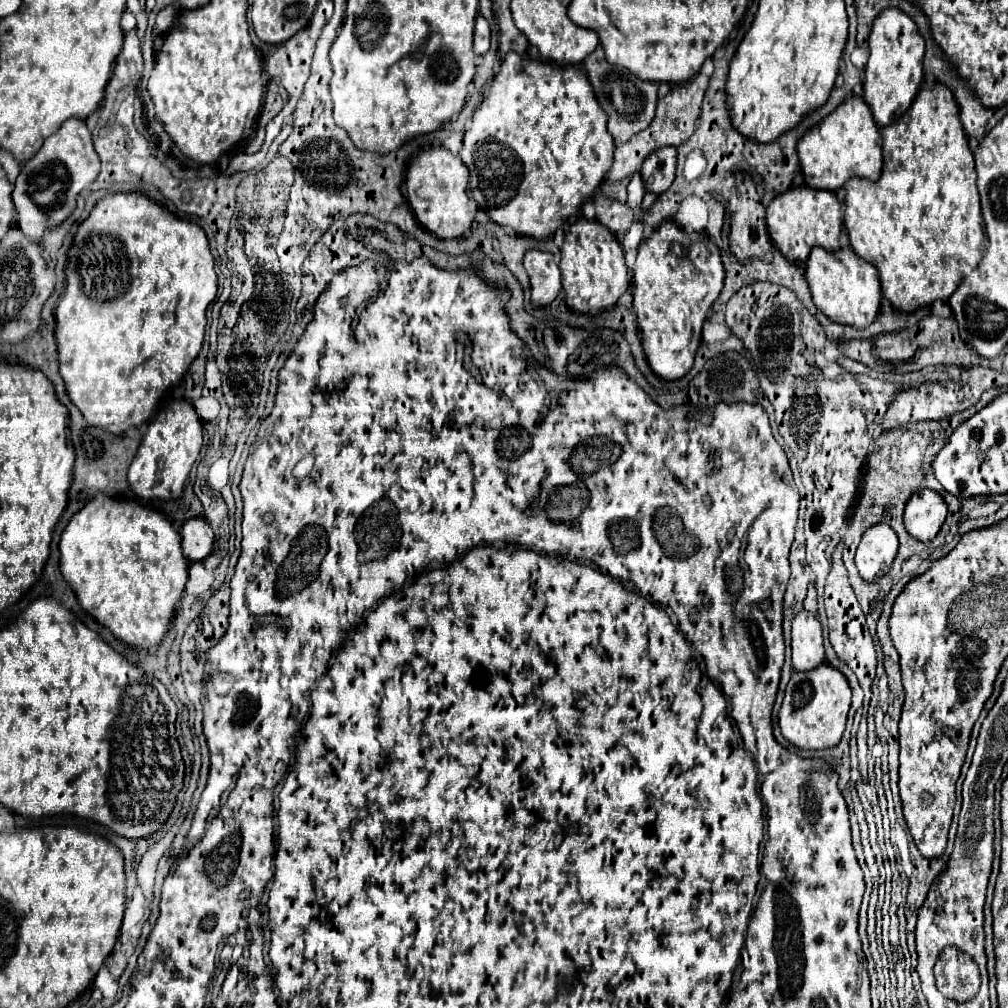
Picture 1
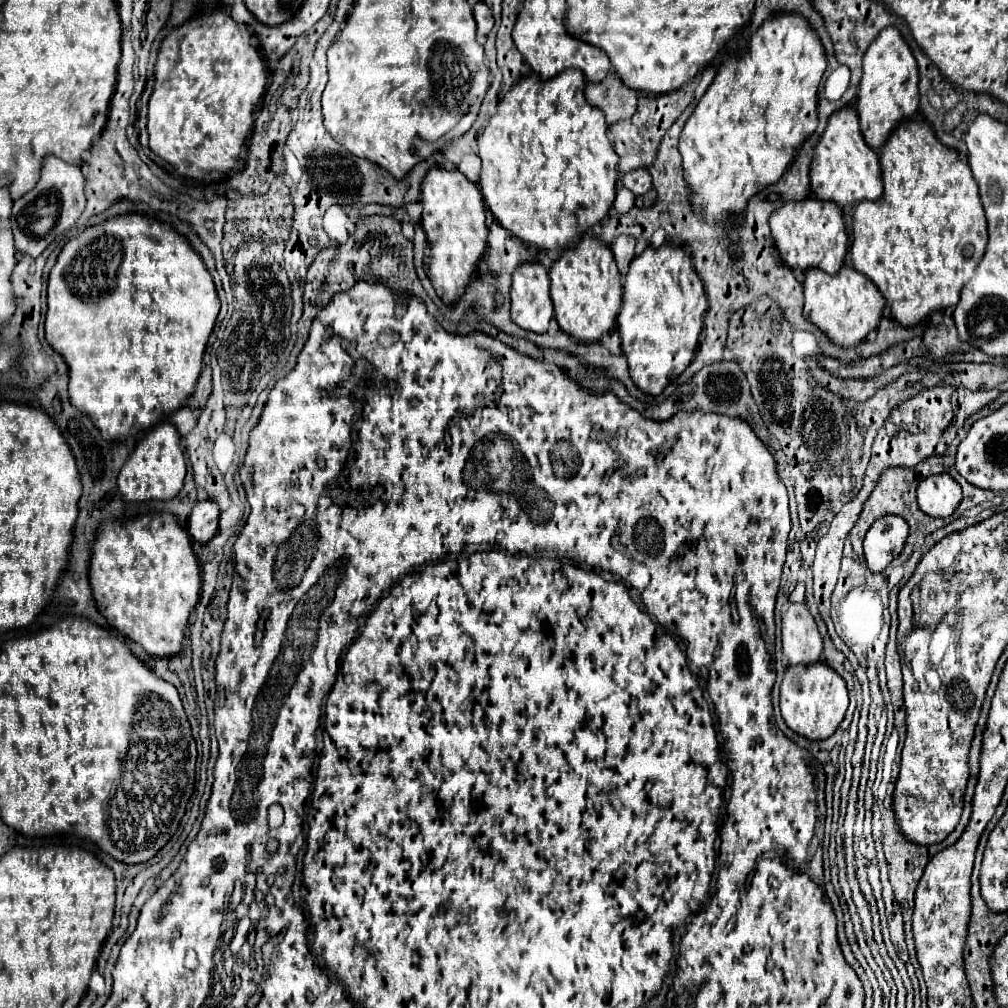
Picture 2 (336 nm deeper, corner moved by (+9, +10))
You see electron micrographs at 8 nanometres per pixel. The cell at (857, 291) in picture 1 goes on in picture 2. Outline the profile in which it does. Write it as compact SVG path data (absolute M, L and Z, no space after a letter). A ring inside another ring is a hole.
M843 267L837 275L823 273L819 269L805 271L805 317L819 327L835 345L839 347L855 347L865 341L865 337L879 327L885 299L879 289L855 269Z

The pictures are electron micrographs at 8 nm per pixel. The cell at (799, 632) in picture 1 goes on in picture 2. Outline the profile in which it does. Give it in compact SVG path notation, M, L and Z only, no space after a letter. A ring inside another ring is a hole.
M791 603L781 623L783 653L791 665L811 665L821 659L823 637L805 603Z

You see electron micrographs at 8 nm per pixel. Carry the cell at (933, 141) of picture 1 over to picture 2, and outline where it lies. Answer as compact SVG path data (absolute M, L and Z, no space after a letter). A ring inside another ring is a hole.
M925 121L901 123L879 149L885 191L877 201L861 201L853 215L851 257L859 273L869 277L891 307L891 315L903 327L919 325L935 311L955 307L963 285L985 255L987 219L977 181L955 149L941 145Z

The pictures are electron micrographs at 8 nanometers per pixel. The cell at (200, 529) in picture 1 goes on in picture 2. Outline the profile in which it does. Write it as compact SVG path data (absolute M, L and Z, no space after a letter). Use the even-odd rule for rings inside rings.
M213 501L197 503L193 507L191 517L189 517L189 533L191 533L191 537L201 545L209 543L217 535L219 515L221 515L221 511L219 511L217 503L213 503Z

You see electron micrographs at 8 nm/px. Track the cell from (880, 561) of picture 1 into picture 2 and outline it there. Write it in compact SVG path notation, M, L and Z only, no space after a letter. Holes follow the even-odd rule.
M885 515L877 519L865 537L865 557L873 573L885 571L885 567L899 557L909 535L909 525L897 515Z

